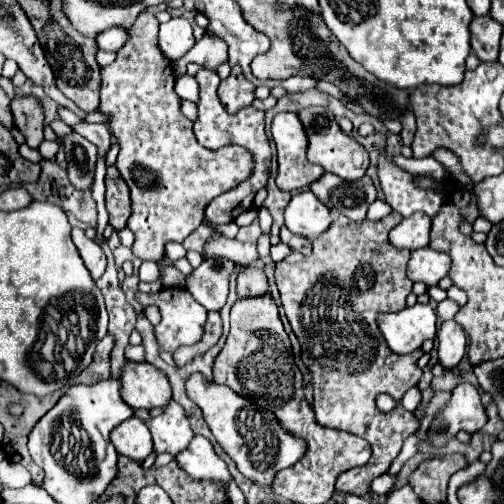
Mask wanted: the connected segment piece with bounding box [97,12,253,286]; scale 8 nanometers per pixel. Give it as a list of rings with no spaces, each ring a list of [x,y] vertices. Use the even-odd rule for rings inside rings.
[[[141,12],[135,24],[129,28],[129,38],[125,46],[117,52],[117,60],[111,66],[101,68],[101,104],[99,112],[109,118],[109,128],[117,138],[121,152],[117,158],[117,170],[131,188],[133,214],[129,218],[129,228],[135,234],[133,254],[141,260],[157,262],[163,270],[163,286],[183,286],[185,276],[175,270],[175,266],[165,266],[165,244],[169,240],[183,242],[195,228],[201,226],[207,204],[247,180],[253,172],[253,156],[243,146],[225,146],[209,150],[201,146],[193,134],[193,122],[181,112],[181,98],[175,92],[175,72],[173,64],[165,58],[157,44],[159,22],[151,12]]]

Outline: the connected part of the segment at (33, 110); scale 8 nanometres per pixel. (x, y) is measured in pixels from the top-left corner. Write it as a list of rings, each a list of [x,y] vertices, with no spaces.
[[[15,96],[11,100],[15,126],[25,134],[27,146],[37,148],[43,142],[43,106],[35,96]]]

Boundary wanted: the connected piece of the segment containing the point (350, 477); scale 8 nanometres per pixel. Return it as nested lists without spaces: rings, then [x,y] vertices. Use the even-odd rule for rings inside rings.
[[[397,212],[377,222],[353,222],[339,216],[313,240],[311,256],[291,252],[275,264],[275,282],[281,292],[285,316],[301,342],[303,362],[313,374],[313,410],[317,424],[361,436],[371,446],[371,458],[365,466],[353,468],[337,478],[339,492],[357,496],[371,492],[371,480],[389,470],[401,452],[403,440],[419,428],[417,418],[405,408],[393,408],[385,414],[375,404],[379,394],[389,394],[399,402],[421,380],[417,360],[423,356],[423,350],[403,356],[389,352],[375,324],[377,312],[403,310],[413,286],[405,274],[411,252],[399,250],[387,240],[389,230],[401,220],[403,216]]]

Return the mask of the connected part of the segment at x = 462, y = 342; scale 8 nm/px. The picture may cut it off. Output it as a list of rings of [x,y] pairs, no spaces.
[[[449,320],[443,322],[443,326],[437,332],[437,340],[439,340],[439,364],[449,372],[455,370],[457,364],[461,362],[461,358],[465,356],[465,348],[467,348],[467,338],[463,328]]]

